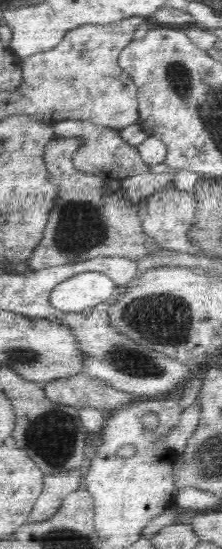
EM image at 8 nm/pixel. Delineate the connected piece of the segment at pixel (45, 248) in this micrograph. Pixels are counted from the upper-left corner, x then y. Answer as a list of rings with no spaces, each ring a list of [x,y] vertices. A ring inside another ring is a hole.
[[[59,137],[45,145],[43,159],[50,182],[58,187],[58,197],[50,209],[42,240],[27,262],[29,269],[39,271],[96,257],[126,257],[138,263],[147,254],[158,254],[162,248],[142,230],[146,198],[130,203],[121,191],[103,194],[103,177],[83,173],[73,165],[71,157],[77,147],[77,139]]]

